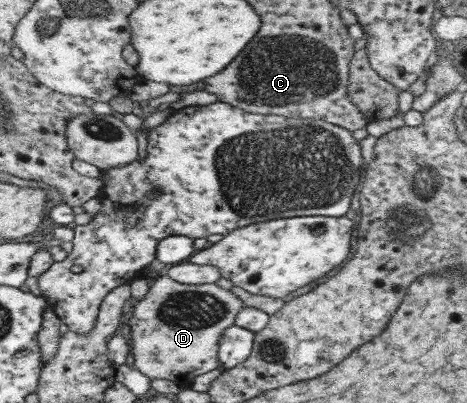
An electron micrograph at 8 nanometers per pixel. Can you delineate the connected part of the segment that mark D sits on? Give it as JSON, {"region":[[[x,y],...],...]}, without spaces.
{"region":[[[166,275],[152,281],[148,293],[135,302],[133,308],[133,313],[127,318],[131,328],[129,347],[133,352],[133,365],[150,379],[168,379],[178,385],[188,386],[196,379],[196,375],[214,371],[222,365],[219,349],[223,333],[235,325],[245,305],[235,292],[224,290],[214,283],[188,285]]]}

